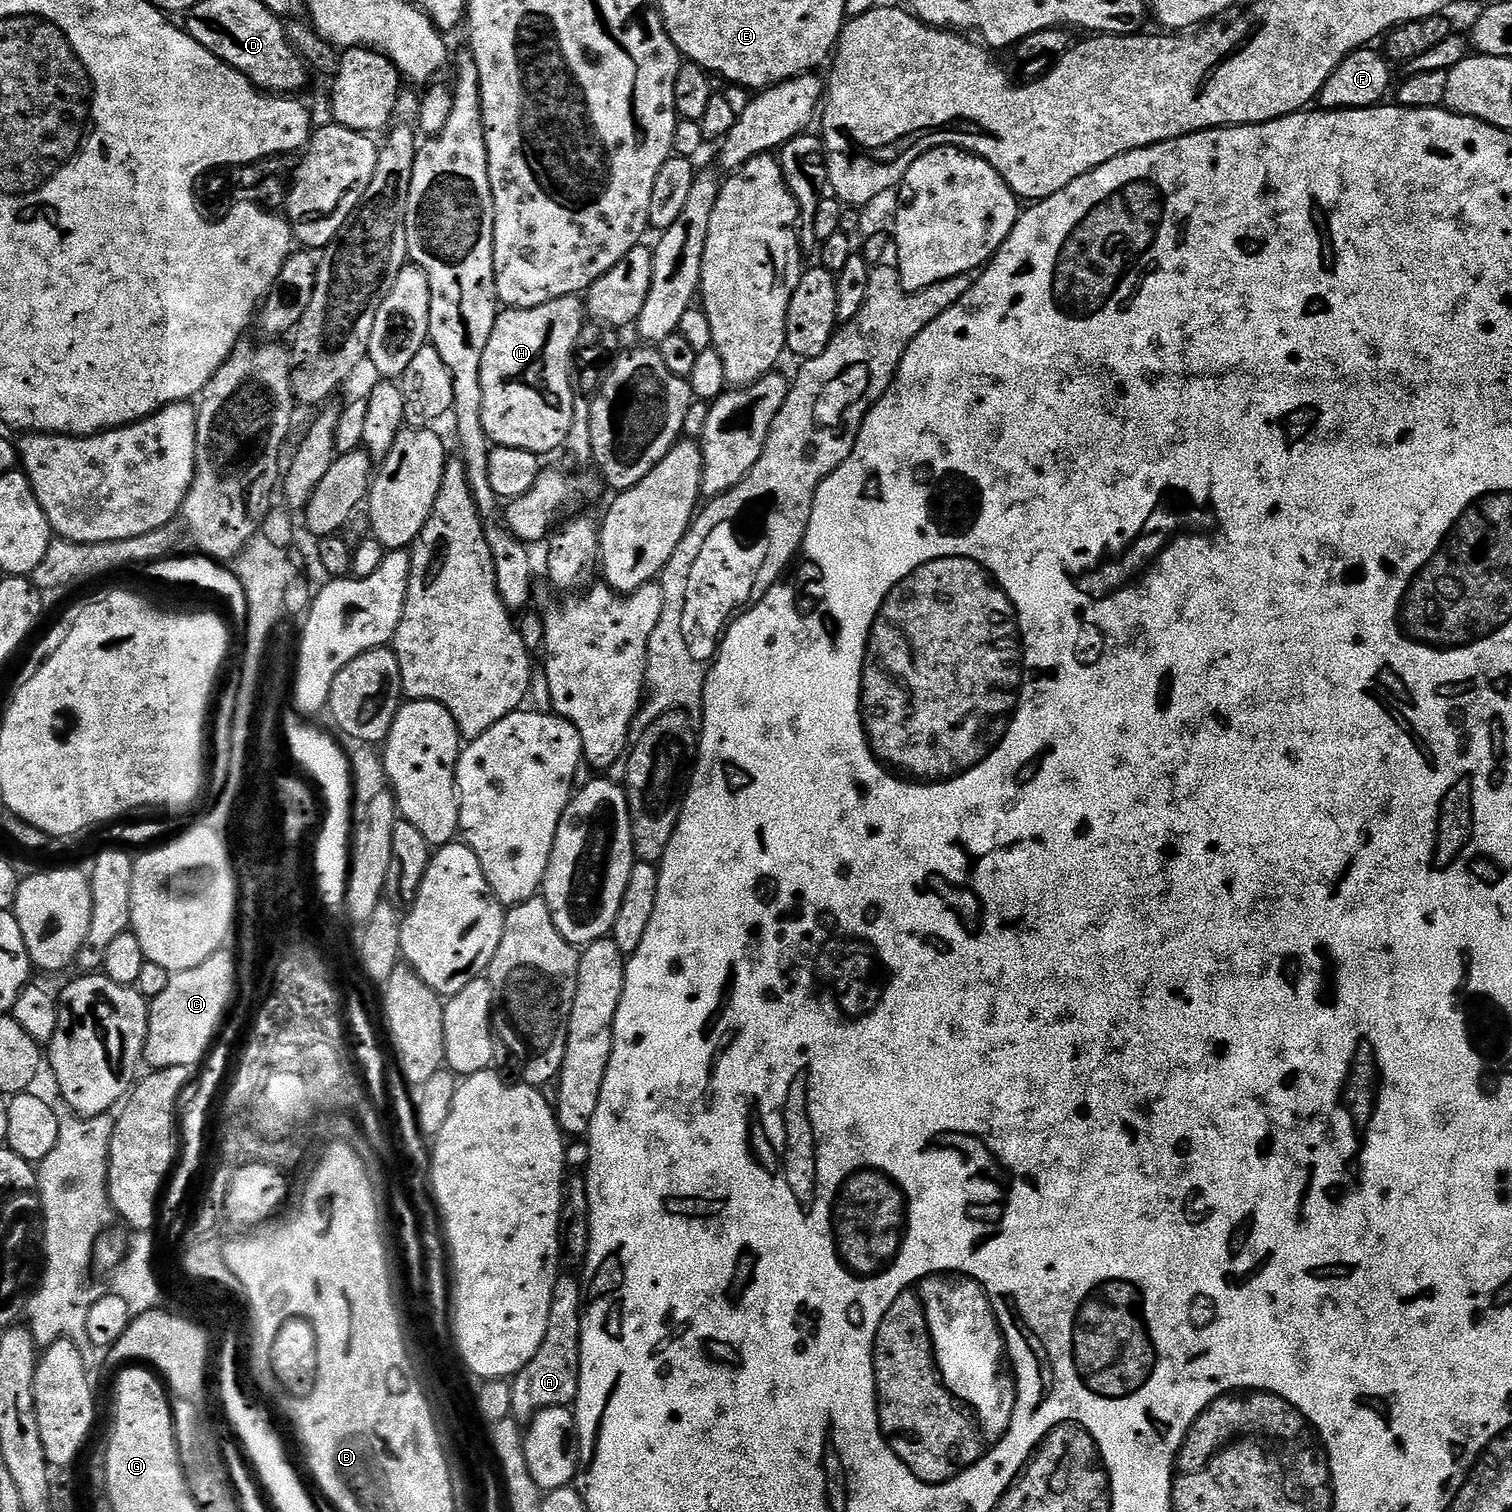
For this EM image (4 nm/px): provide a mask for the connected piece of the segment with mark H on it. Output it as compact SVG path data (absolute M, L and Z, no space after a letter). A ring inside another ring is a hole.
M579 295L563 296L557 300L546 302L542 306L533 308L508 308L501 311L494 322L494 330L490 334L490 342L486 342L486 350L482 354L482 374L480 385L482 386L482 426L493 445L502 448L517 448L518 450L530 450L537 454L552 452L555 448L563 449L568 439L568 431L572 425L574 402L577 395L572 392L572 351L577 351L579 332L586 325L586 308Z

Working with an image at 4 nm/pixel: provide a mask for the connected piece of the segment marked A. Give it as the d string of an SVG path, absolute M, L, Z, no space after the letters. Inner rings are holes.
M557 1275L550 1302L550 1322L546 1338L531 1362L516 1373L512 1385L512 1416L528 1422L544 1408L568 1408L575 1405L580 1389L580 1317L586 1296L579 1279Z

